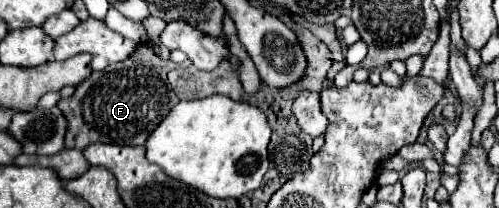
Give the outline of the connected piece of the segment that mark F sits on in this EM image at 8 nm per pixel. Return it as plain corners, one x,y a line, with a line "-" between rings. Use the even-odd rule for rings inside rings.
139,44
137,52
129,60
125,60
121,68
93,72
85,82
75,88
73,96
61,98
57,104
69,122
65,146
85,150
89,144
95,142
127,146
145,144
149,134
179,102
167,82
167,72
171,70
169,64
171,68
175,68
173,62
165,62
157,54
153,54
147,44

